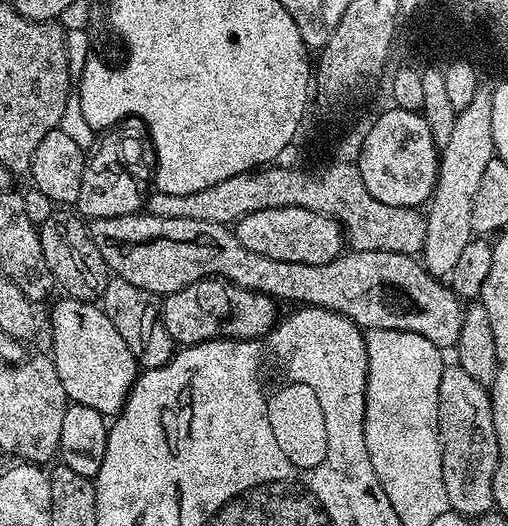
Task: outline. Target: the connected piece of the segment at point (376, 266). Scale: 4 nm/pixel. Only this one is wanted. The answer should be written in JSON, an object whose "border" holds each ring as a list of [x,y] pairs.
{"border":[[[148,211],[132,213],[123,217],[95,217],[88,222],[89,233],[93,237],[95,247],[99,247],[99,255],[103,255],[103,259],[107,263],[110,274],[113,277],[122,277],[131,287],[147,291],[151,295],[168,295],[175,291],[183,291],[183,287],[187,287],[196,281],[202,281],[204,277],[223,277],[225,280],[235,283],[244,289],[250,289],[256,293],[266,294],[268,297],[278,299],[280,302],[297,301],[301,307],[316,307],[319,309],[330,309],[336,313],[341,313],[347,319],[351,319],[356,325],[361,326],[362,330],[371,329],[390,329],[391,331],[411,331],[423,335],[423,339],[431,339],[431,343],[435,343],[438,349],[442,351],[452,350],[459,339],[459,327],[463,327],[463,308],[462,298],[458,297],[444,280],[438,279],[425,268],[424,264],[416,256],[407,253],[396,253],[395,251],[352,251],[342,252],[331,263],[323,263],[316,265],[315,263],[287,263],[287,259],[271,259],[267,255],[255,255],[255,251],[247,251],[247,247],[243,247],[243,243],[239,243],[236,232],[228,225],[220,225],[219,223],[203,223],[200,219],[159,219],[155,215],[151,215]]]}

